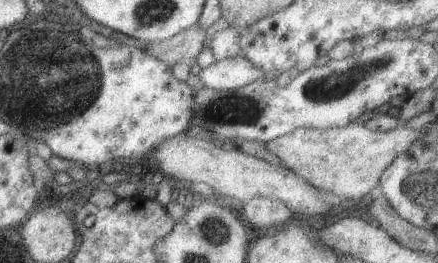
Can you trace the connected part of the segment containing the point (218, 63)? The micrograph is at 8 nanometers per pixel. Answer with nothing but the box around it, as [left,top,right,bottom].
[199,55,266,90]

